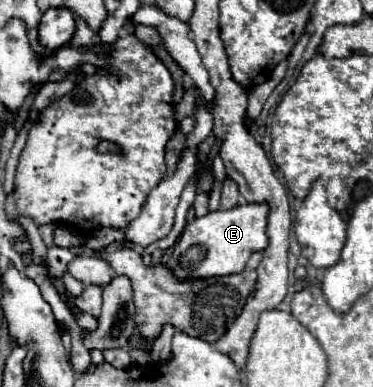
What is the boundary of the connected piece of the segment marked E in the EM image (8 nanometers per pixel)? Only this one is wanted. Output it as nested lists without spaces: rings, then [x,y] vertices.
[[[243,204],[231,210],[215,210],[201,218],[195,218],[185,226],[183,234],[173,246],[167,268],[177,280],[199,280],[241,272],[253,252],[265,250],[267,214],[267,204]]]

